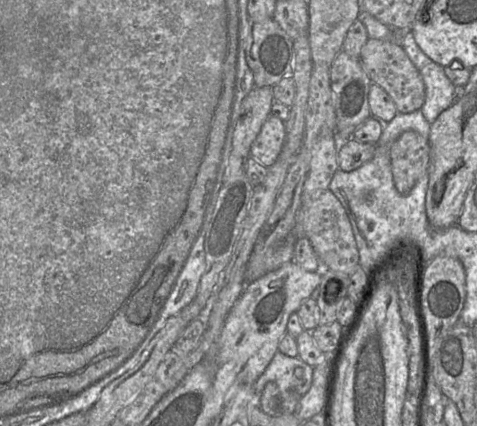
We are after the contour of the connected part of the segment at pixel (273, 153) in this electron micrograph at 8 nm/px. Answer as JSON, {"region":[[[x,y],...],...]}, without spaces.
{"region":[[[270,115],[251,144],[250,155],[265,167],[271,167],[278,159],[286,138],[285,123]]]}

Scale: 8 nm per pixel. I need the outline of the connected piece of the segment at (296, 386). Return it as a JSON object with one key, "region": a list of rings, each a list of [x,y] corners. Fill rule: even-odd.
{"region":[[[277,351],[253,387],[255,393],[260,395],[268,382],[274,382],[281,395],[287,394],[287,392],[305,394],[311,387],[312,378],[312,366],[302,361],[298,356],[288,356]],[[296,367],[303,369],[301,377],[295,376]]]}

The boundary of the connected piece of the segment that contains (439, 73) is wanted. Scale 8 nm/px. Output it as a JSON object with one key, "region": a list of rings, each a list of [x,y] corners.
{"region":[[[410,31],[404,32],[401,46],[423,79],[426,96],[421,111],[432,124],[452,105],[455,85],[446,76],[444,67],[431,60],[420,49]]]}

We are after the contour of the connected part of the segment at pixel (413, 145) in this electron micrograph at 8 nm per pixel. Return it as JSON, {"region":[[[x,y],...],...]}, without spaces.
{"region":[[[406,131],[390,148],[393,180],[399,193],[408,193],[419,178],[428,171],[429,140],[415,131]]]}

